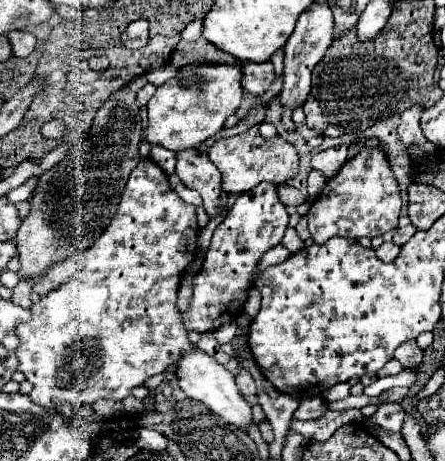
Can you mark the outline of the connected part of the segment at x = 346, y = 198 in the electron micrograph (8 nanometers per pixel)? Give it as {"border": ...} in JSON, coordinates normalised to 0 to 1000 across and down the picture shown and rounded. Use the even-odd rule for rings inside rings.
{"border":[[[813,321],[800,343],[782,347],[764,373],[733,395],[724,421],[701,438],[688,473],[710,529],[728,529],[751,512],[778,512],[787,521],[804,521],[813,512],[840,516],[890,495],[899,473],[899,412],[867,334],[849,321]]]}

